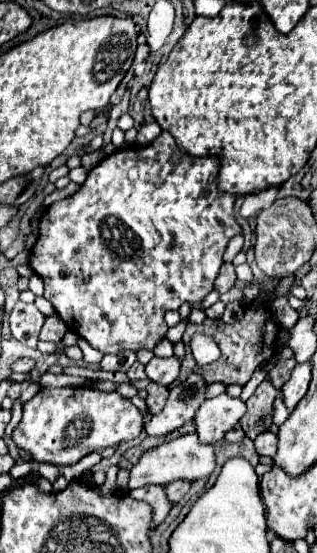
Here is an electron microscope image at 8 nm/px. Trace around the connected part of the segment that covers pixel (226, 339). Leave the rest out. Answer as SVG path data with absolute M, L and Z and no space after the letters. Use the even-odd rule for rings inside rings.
M258 301L250 303L250 305L246 307L244 317L242 317L238 323L232 323L232 325L226 325L226 323L222 323L222 321L204 323L204 325L194 325L194 323L190 323L188 329L186 329L186 333L184 333L184 337L182 337L184 343L186 343L186 357L184 357L184 361L182 361L180 377L176 379L176 383L182 381L184 375L188 375L190 371L196 371L196 373L202 373L208 383L214 383L214 381L220 381L220 383L226 383L226 385L238 383L238 385L244 387L244 385L250 381L252 373L254 373L264 361L268 361L268 359L274 355L274 351L276 351L276 333L278 333L276 323L270 321L266 307L262 307ZM194 333L210 333L210 335L214 337L214 341L218 343L218 347L220 347L220 353L222 353L220 359L216 359L216 361L210 363L210 365L198 367L196 361L194 361L194 357L192 357L192 351L190 351L190 347L188 347L188 345L190 345L190 337L192 337Z

